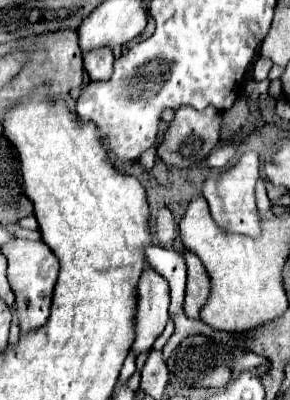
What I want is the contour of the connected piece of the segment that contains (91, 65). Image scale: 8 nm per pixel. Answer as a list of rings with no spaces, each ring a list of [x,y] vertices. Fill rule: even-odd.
[[[91,50],[83,54],[83,64],[91,80],[109,80],[113,72],[113,52],[111,50]]]

